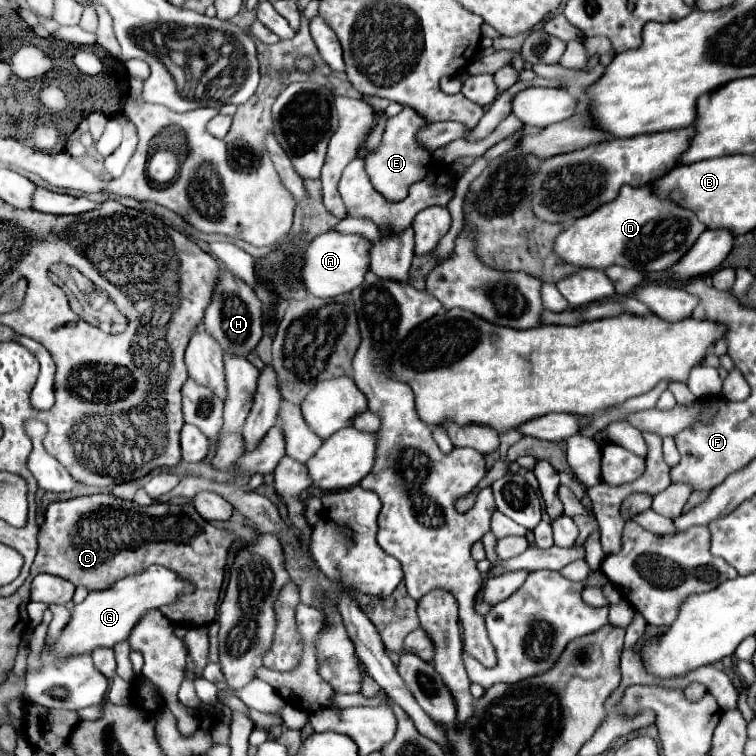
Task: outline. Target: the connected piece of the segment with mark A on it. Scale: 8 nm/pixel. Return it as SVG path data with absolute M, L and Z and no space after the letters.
M336 230L324 232L316 236L308 244L308 250L302 256L300 282L308 290L308 294L318 298L334 298L338 294L346 294L352 288L360 286L364 280L364 272L370 266L370 240L356 234L340 234Z

